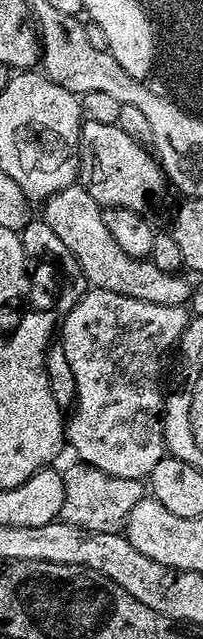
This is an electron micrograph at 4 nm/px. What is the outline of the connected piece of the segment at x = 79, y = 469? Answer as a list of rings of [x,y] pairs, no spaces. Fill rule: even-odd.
[[[71,461],[67,470],[61,471],[64,480],[64,506],[61,521],[76,524],[92,532],[117,534],[126,525],[126,518],[132,508],[144,497],[144,486],[139,479],[108,476],[100,468],[90,466],[87,462]]]

